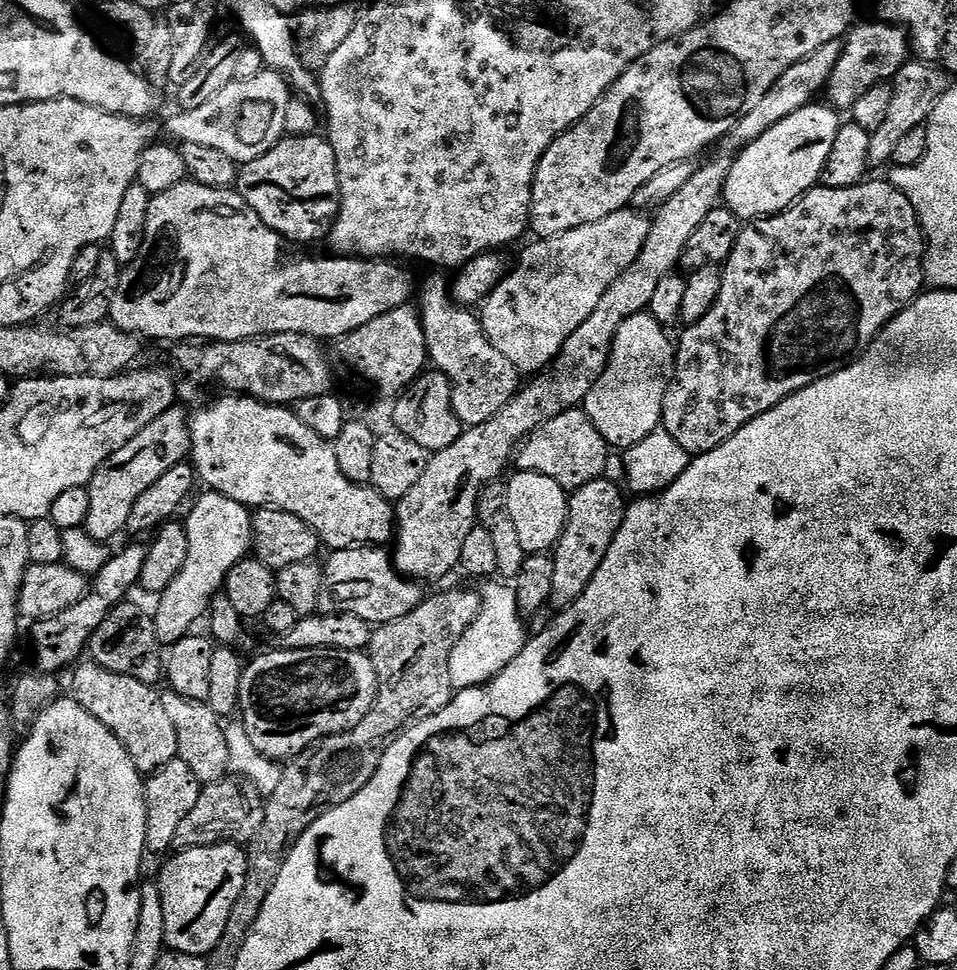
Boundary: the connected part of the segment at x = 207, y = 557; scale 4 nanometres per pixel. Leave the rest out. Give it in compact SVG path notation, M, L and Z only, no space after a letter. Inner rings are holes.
M207 491L194 506L184 525L189 539L186 563L165 592L159 593L160 605L154 608L156 633L168 646L177 644L193 631L196 623L209 615L212 601L221 595L230 570L245 559L252 548L253 513L247 505L234 502L220 492Z

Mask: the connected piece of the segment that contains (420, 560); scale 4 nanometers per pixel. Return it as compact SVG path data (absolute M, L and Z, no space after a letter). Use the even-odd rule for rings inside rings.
M716 156L713 160L706 161L704 165L700 164L682 190L655 210L650 234L646 234L646 242L642 242L642 250L638 258L634 258L634 262L628 269L608 287L606 294L602 294L602 302L598 302L594 314L590 314L590 318L586 318L586 322L582 322L582 326L578 326L578 330L574 330L574 334L566 338L562 350L552 360L551 366L539 373L533 379L536 380L533 384L525 383L512 397L511 402L494 418L465 427L461 431L458 442L454 442L454 446L446 446L446 450L435 453L429 459L426 474L418 478L417 484L410 489L410 494L401 498L394 508L394 545L396 544L394 563L401 576L407 576L409 580L425 582L424 580L440 580L443 576L450 575L452 571L454 573L457 571L466 537L478 524L478 509L482 493L493 482L499 481L496 479L507 470L508 464L510 468L518 446L523 444L536 429L541 428L550 418L558 418L558 414L583 405L594 382L598 382L598 378L606 370L612 353L612 343L618 334L618 326L622 326L626 318L648 310L658 282L677 271L682 250L686 250L686 242L690 242L694 230L698 230L698 226L706 219L706 214L710 214L710 210L721 207L726 178L731 169L732 160L728 156L727 158Z

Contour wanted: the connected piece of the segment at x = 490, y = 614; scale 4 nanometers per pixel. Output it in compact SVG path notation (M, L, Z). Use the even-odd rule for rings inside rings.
M496 582L485 583L488 585L482 588L478 618L468 628L468 633L460 639L458 646L454 646L454 650L452 651L452 657L450 658L450 678L457 689L479 688L480 685L488 683L503 668L510 666L510 662L514 662L514 658L518 658L518 654L522 651L526 643L526 635L524 636L525 621L518 610L515 591L509 585L507 588L504 584L492 583Z

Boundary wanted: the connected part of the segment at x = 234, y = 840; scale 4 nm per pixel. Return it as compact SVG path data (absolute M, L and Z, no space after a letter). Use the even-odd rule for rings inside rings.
M229 774L218 782L205 784L200 789L194 810L190 810L190 814L186 814L186 819L178 826L174 845L180 850L215 844L247 846L264 828L265 803L265 797L261 796L251 781L241 775Z

